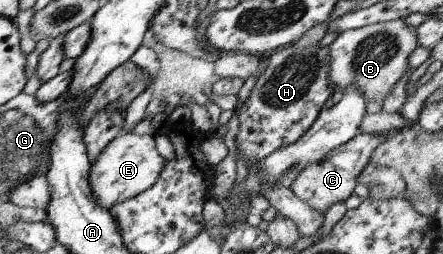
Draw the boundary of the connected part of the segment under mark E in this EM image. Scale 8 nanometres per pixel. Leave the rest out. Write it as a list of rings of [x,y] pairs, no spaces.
[[[130,132],[113,138],[101,150],[101,154],[95,158],[95,162],[90,164],[89,178],[87,178],[91,194],[93,194],[95,204],[99,208],[110,209],[118,202],[133,198],[133,196],[147,190],[149,186],[153,186],[153,182],[157,180],[166,161],[157,153],[154,141],[154,135],[143,134],[143,136],[139,136],[135,132]]]

